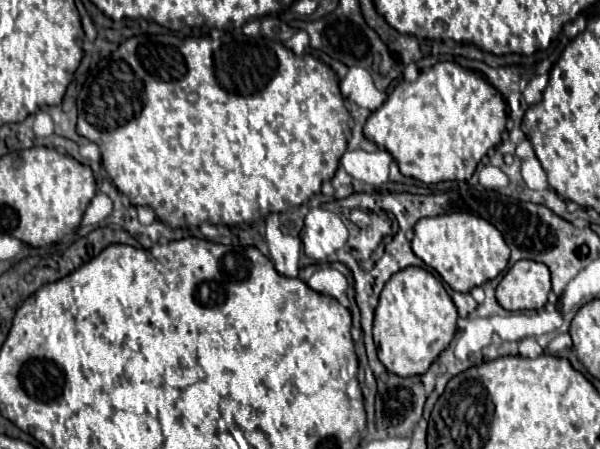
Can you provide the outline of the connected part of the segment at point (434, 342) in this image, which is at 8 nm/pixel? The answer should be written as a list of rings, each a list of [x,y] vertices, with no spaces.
[[[409,266],[393,274],[381,290],[375,308],[373,338],[383,366],[399,376],[427,372],[431,362],[447,348],[457,328],[457,308],[443,284],[425,268]]]

